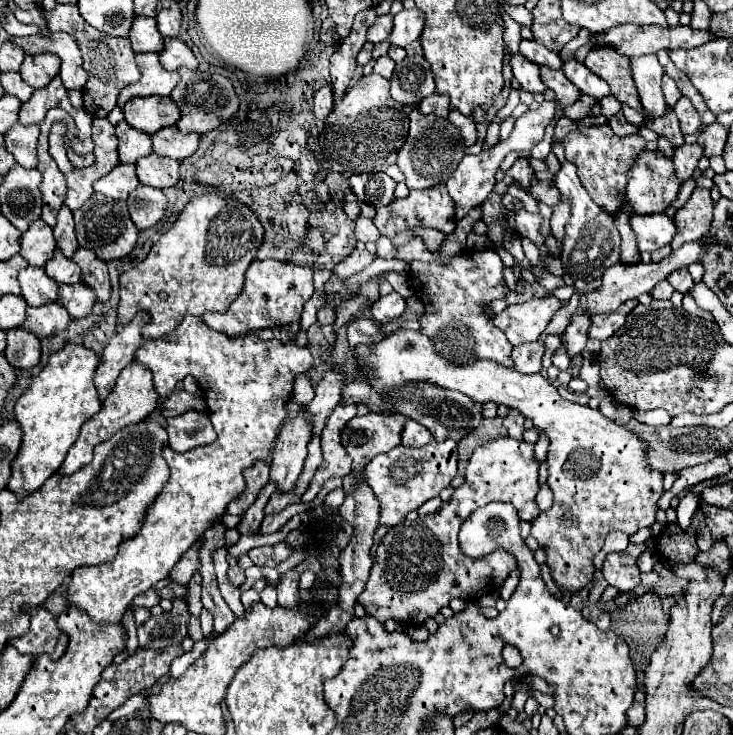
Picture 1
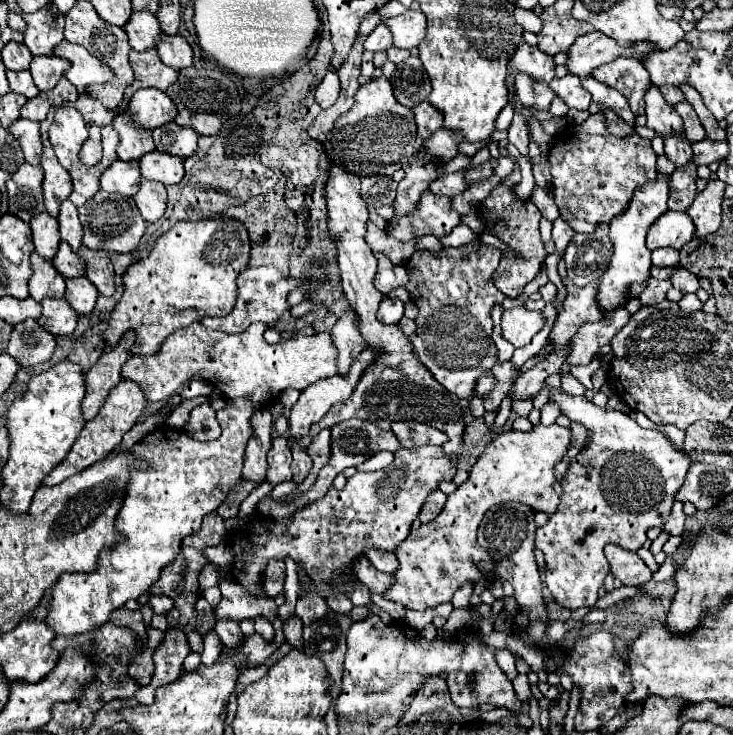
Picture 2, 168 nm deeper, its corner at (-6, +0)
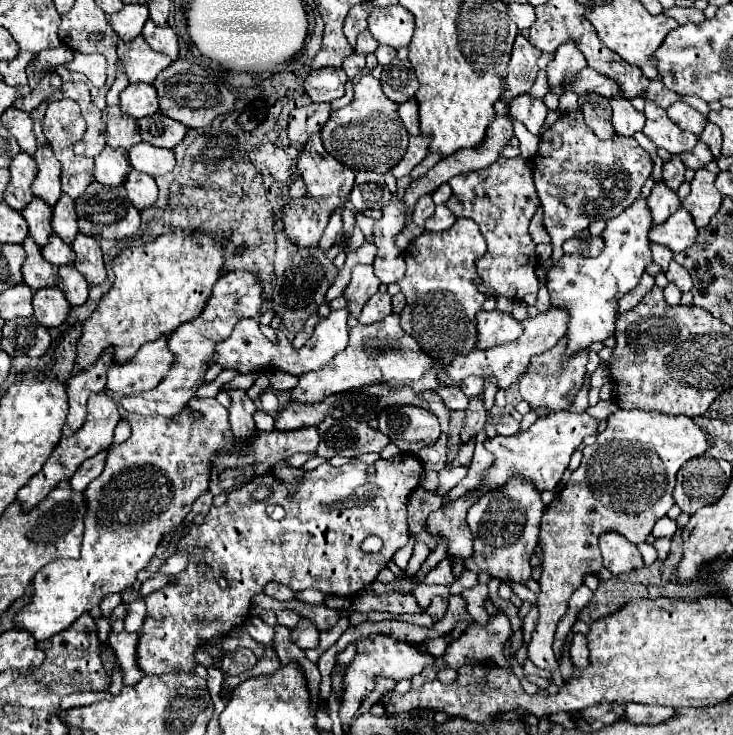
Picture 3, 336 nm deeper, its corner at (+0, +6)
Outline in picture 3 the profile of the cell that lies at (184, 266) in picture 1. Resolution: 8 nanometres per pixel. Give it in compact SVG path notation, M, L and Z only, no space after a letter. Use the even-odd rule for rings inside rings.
M171 231L143 247L125 249L111 267L115 283L83 323L83 333L77 339L77 369L91 367L107 347L113 347L115 363L129 361L143 343L171 335L181 323L195 319L221 275L223 249L209 237Z

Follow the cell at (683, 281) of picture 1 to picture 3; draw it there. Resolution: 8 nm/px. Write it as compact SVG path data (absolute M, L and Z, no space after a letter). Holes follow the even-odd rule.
M671 261L669 271L667 271L665 275L667 275L667 279L669 279L669 281L673 281L673 283L681 289L681 293L687 293L687 291L693 287L693 281L691 281L689 271L687 271L683 265L675 263L675 261Z

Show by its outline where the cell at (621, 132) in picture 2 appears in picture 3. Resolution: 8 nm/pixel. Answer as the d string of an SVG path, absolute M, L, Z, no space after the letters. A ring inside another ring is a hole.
M587 93L579 97L579 111L585 117L585 123L593 129L599 139L615 137L615 129L611 123L611 105L607 97Z

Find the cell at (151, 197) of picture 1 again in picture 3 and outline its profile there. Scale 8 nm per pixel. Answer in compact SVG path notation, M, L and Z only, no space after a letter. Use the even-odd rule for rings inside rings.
M131 171L123 183L127 197L131 199L131 203L141 211L145 207L151 207L157 201L157 185L155 179L147 173L139 173L139 171Z

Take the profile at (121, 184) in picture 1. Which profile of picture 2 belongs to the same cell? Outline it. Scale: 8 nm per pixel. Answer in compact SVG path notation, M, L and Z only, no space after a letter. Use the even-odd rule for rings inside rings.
M117 159L103 175L101 189L121 193L125 197L133 197L141 185L141 173L137 161L121 161Z

